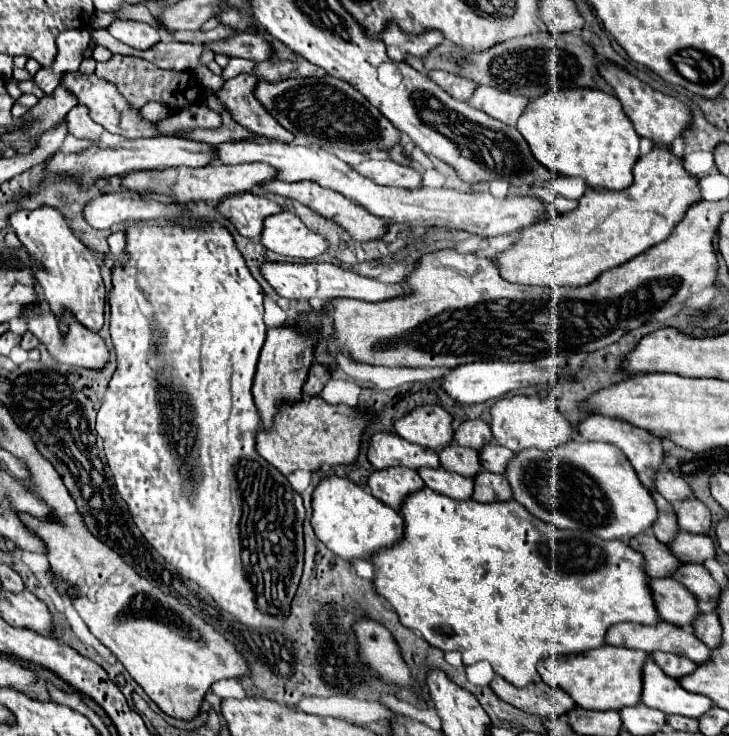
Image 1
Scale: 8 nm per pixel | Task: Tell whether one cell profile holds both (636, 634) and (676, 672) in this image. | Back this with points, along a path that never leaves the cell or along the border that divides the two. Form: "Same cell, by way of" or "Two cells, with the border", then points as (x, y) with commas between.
Two cells, with the border (651, 655), (656, 651), (667, 651), (668, 653), (688, 657), (688, 659), (691, 659), (692, 661), (694, 661), (694, 663), (698, 664)

